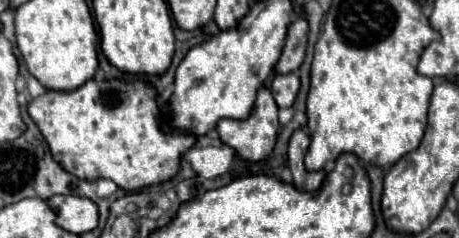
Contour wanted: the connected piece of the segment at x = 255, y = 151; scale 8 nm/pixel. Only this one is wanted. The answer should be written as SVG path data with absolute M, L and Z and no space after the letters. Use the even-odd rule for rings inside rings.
M259 88L257 92L257 100L255 100L255 106L249 114L249 118L245 120L235 120L235 118L223 118L219 120L217 124L217 132L219 132L219 138L231 146L243 160L249 160L249 162L259 162L259 160L265 160L273 146L275 146L275 138L277 138L277 132L279 132L279 118L277 118L277 104L273 100L273 94L269 88Z

